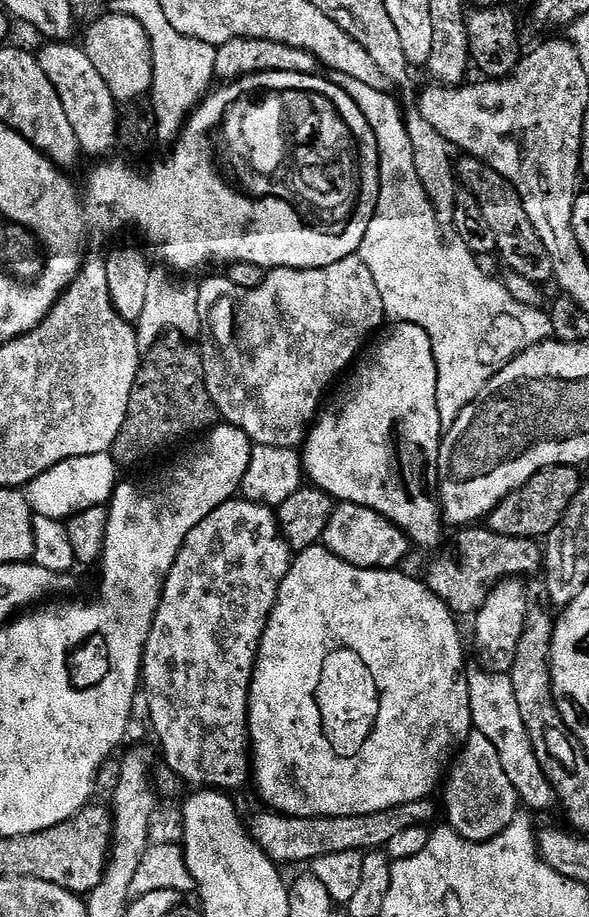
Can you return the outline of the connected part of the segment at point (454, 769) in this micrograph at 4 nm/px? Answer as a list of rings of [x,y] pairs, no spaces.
[[[473,731],[463,744],[464,749],[461,750],[460,757],[458,752],[451,761],[450,771],[443,785],[445,788],[442,812],[443,815],[444,812],[448,815],[447,827],[456,825],[459,833],[471,837],[473,841],[481,841],[486,836],[494,839],[505,832],[510,822],[514,822],[517,813],[521,811],[522,801],[514,790],[510,778],[506,778],[504,767],[498,758],[498,750],[486,737],[478,731]]]

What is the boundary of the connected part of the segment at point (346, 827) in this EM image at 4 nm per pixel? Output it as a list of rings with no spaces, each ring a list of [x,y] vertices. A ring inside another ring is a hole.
[[[425,798],[415,800],[402,806],[394,806],[390,810],[378,810],[374,814],[362,814],[361,816],[285,816],[279,812],[264,810],[261,816],[250,820],[250,835],[256,845],[267,854],[273,864],[285,866],[284,864],[304,864],[322,858],[326,854],[342,854],[346,850],[367,853],[368,848],[384,848],[395,836],[416,828],[419,824],[428,824],[438,816],[438,804],[435,799]]]

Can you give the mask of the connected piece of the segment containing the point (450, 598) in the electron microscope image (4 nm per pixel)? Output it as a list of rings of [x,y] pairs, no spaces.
[[[468,526],[459,532],[461,533],[455,538],[450,555],[444,559],[434,559],[429,564],[424,579],[425,586],[447,605],[449,611],[458,614],[466,611],[472,599],[483,595],[484,584],[490,586],[505,578],[532,574],[542,562],[542,554],[537,545],[539,543],[531,537],[500,535],[486,526]]]

